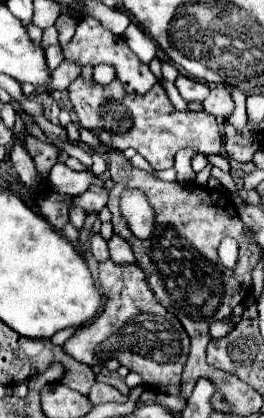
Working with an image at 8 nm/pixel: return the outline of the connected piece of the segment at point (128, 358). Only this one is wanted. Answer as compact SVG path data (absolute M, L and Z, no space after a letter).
M106 260L100 264L98 276L106 296L106 308L64 342L64 352L88 366L100 366L100 362L116 358L122 366L138 372L152 390L178 396L180 374L190 348L190 338L180 320L158 304L136 264L132 268L120 268L112 260Z

